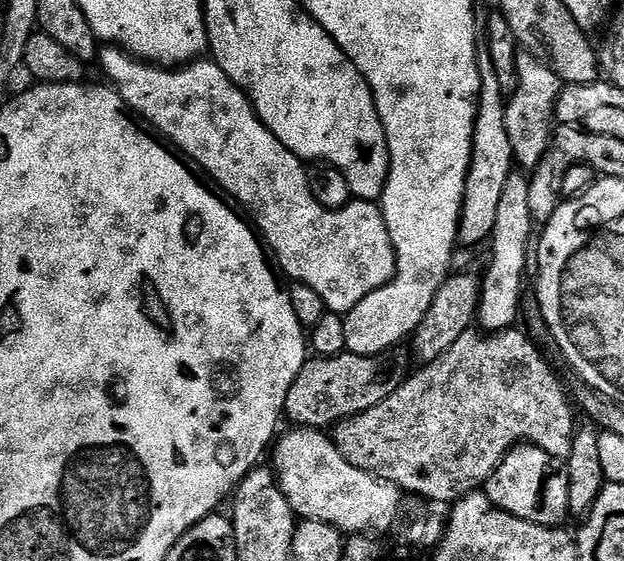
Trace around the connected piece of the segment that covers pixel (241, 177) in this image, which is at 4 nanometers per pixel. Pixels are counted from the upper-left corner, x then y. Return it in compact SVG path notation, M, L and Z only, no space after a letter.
M104 47L98 53L98 65L104 68L104 73L109 77L111 88L120 94L120 98L130 106L140 117L146 118L152 126L160 132L163 137L173 141L186 156L200 166L203 172L207 173L217 185L221 185L224 191L234 197L239 205L244 206L244 210L252 216L253 222L257 229L260 230L260 236L266 242L271 256L274 258L275 264L281 270L285 269L290 276L296 280L305 289L312 289L316 295L320 296L324 301L324 308L330 313L339 313L346 315L354 307L358 307L358 303L367 301L368 296L374 291L378 291L386 283L390 283L392 278L396 276L396 248L392 246L390 239L390 231L384 222L384 215L379 204L353 199L348 202L342 209L323 209L318 203L318 199L314 199L314 195L310 191L310 183L308 182L309 170L302 164L300 158L287 149L287 147L274 136L269 129L260 121L260 116L256 114L256 110L252 107L252 102L248 100L246 94L234 84L223 71L218 68L216 62L211 59L197 59L183 67L168 68L157 67L147 61L142 61L138 57L127 53L125 49L119 47Z

